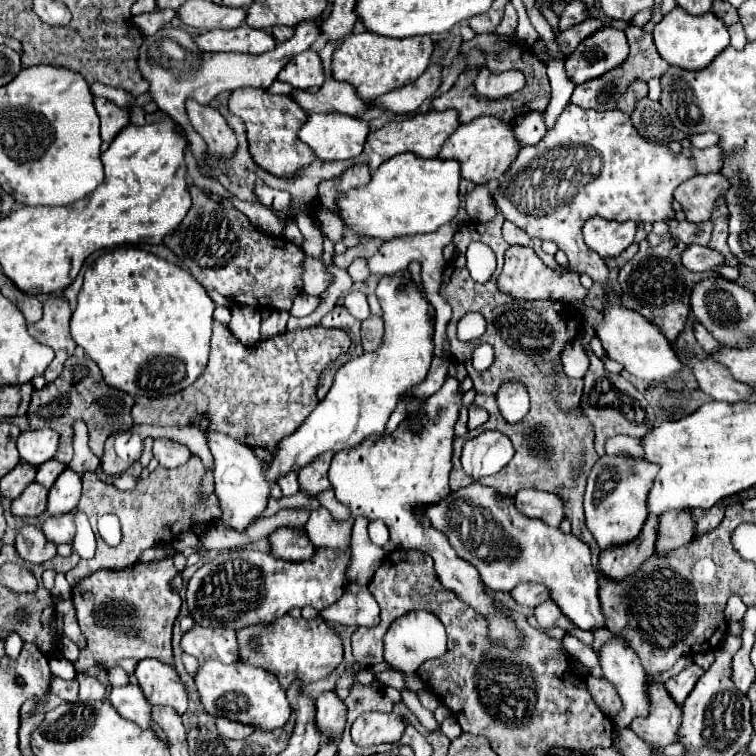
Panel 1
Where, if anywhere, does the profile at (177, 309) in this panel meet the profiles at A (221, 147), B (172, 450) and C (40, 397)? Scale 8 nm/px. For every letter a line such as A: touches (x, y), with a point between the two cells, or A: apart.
A: apart
B: apart
C: touches (106, 380)

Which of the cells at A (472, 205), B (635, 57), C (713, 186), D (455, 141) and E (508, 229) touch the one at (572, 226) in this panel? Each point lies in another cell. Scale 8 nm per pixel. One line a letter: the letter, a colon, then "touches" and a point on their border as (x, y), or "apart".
A: touches (493, 203)
B: touches (591, 108)
C: touches (690, 178)
D: touches (511, 163)
E: touches (519, 228)

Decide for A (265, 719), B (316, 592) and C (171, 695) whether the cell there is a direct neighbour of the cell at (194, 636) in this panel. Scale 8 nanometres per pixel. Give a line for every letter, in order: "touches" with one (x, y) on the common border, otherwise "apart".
A: touches (219, 661)
B: touches (216, 626)
C: apart

